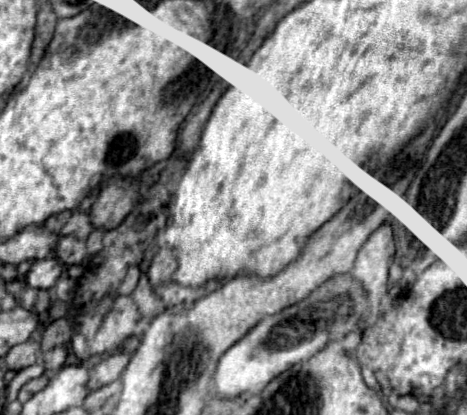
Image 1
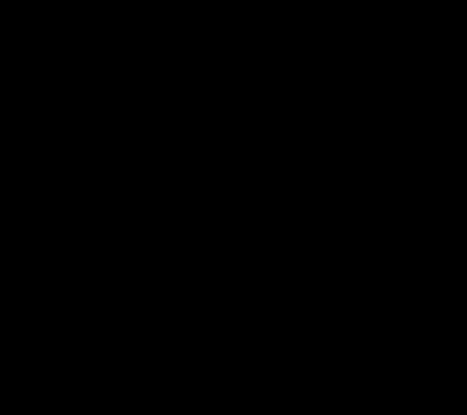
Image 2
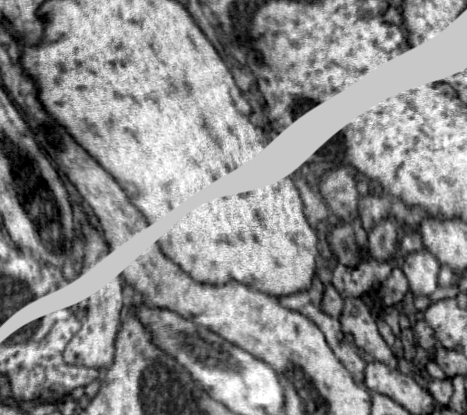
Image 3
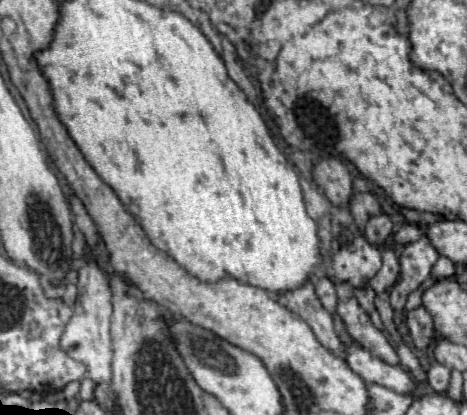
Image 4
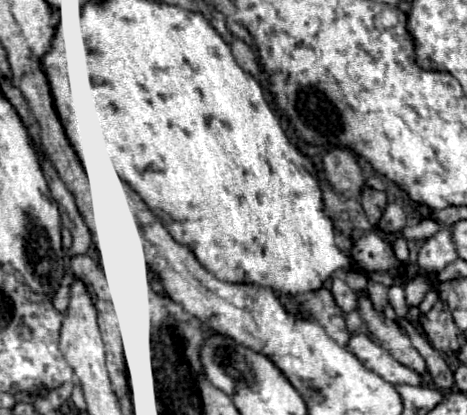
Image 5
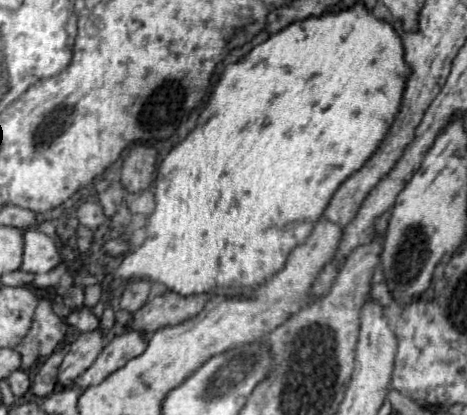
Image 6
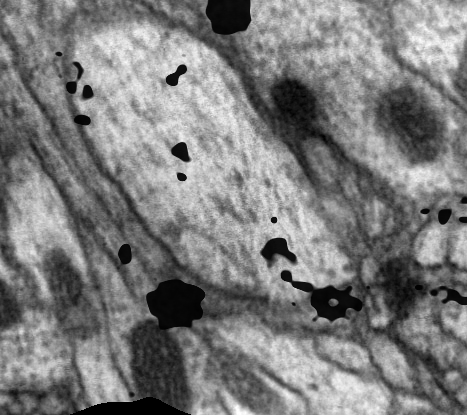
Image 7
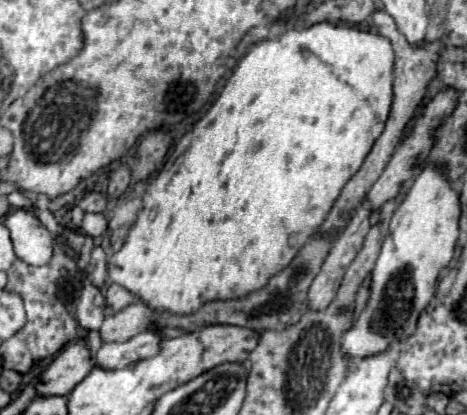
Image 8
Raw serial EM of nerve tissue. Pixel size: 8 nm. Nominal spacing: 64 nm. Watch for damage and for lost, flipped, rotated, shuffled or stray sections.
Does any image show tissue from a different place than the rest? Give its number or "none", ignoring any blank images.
none

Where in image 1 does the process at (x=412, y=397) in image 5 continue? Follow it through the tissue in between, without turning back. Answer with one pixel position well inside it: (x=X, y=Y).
(x=101, y=404)

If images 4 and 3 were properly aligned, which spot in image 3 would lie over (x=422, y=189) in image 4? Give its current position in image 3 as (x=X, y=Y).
(x=416, y=176)

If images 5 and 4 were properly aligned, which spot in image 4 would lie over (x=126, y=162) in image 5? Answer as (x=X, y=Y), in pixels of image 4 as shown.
(x=111, y=163)

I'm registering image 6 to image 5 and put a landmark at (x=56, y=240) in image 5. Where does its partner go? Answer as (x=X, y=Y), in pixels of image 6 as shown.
(x=397, y=230)

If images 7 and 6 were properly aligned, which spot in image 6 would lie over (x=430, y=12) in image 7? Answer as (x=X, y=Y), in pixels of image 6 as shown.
(x=42, y=18)

